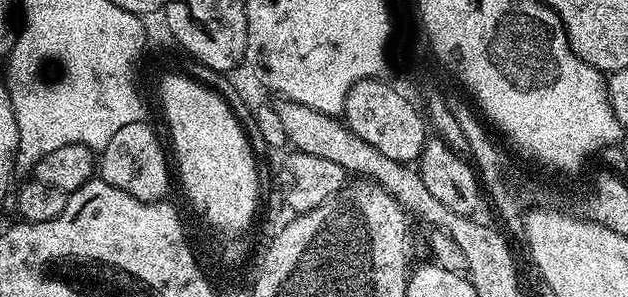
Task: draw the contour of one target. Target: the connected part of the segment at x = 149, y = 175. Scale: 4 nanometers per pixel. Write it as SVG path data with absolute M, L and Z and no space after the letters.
M140 121L125 125L125 129L117 129L117 133L109 137L109 145L103 147L97 159L97 175L109 185L129 193L143 203L154 203L166 196L163 194L166 193L171 179L173 183L172 172L171 175L167 172L167 163L169 167L169 155L165 150L164 140L163 143L159 140L158 133L147 121Z

